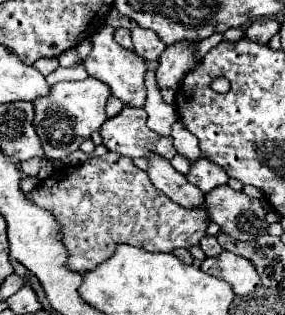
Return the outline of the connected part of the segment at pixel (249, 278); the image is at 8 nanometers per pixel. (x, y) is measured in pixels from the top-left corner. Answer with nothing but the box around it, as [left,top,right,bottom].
[201,251,261,297]

